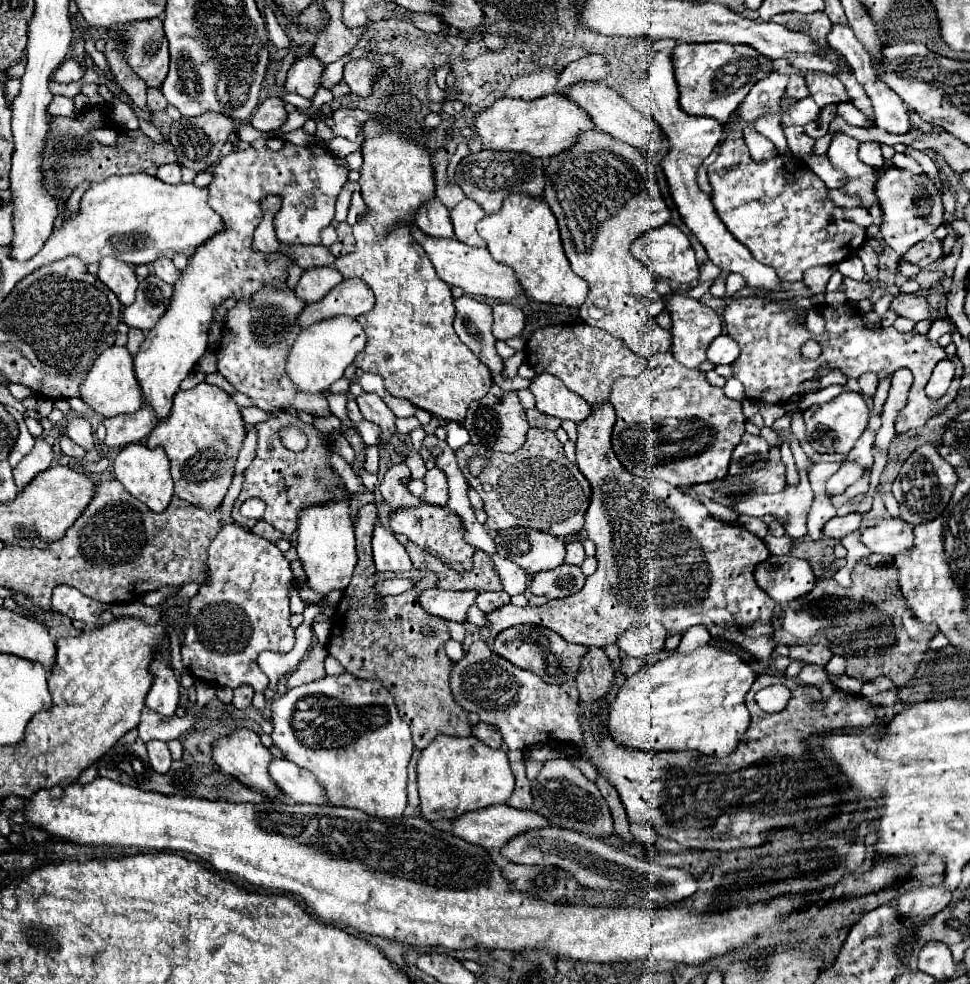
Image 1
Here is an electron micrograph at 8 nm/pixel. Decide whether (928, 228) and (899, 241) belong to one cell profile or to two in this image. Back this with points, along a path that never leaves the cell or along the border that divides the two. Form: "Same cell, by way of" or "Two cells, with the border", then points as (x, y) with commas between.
Same cell, by way of (914, 236)

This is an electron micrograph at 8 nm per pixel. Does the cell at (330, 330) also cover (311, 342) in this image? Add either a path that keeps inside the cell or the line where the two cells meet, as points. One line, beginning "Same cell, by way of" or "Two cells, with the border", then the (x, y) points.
Same cell, by way of (320, 338)

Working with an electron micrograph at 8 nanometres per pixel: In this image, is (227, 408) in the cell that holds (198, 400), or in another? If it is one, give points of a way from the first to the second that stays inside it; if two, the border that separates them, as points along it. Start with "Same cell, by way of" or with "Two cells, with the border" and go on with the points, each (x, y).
Same cell, by way of (213, 404)

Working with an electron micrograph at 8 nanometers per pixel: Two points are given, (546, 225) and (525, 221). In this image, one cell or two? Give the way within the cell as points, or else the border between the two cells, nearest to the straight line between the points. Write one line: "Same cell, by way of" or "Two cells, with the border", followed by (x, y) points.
Same cell, by way of (535, 221)

